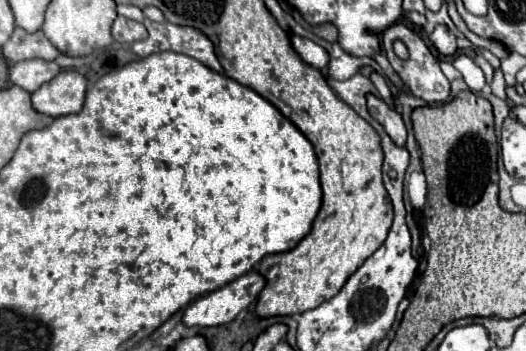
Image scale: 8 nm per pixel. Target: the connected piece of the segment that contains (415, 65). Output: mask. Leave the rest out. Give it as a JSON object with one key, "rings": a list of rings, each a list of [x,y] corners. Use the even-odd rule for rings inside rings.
{"rings":[[[392,25],[392,27],[388,27],[388,29],[382,33],[382,45],[384,45],[384,51],[386,51],[386,57],[388,57],[390,65],[394,67],[394,71],[402,77],[404,85],[406,85],[416,97],[424,99],[426,103],[444,103],[444,101],[448,101],[448,97],[450,97],[450,81],[444,77],[442,69],[438,67],[436,57],[430,53],[430,49],[426,47],[426,43],[422,41],[422,37],[420,37],[416,31],[412,31],[412,29],[406,27],[406,25]],[[396,39],[400,39],[400,41],[408,47],[408,53],[410,53],[410,55],[408,55],[406,61],[402,61],[402,59],[398,59],[398,57],[394,55],[392,43],[394,43]]]}

